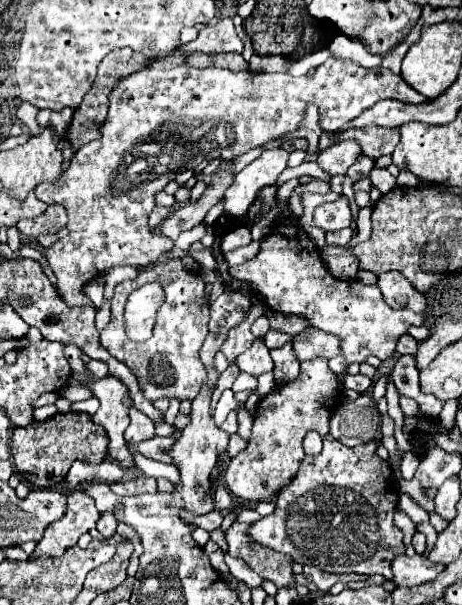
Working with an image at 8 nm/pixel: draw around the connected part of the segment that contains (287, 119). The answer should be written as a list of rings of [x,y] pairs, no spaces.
[[[330,58],[328,62],[324,62],[322,66],[318,66],[312,76],[300,76],[300,78],[294,78],[294,76],[288,76],[288,74],[232,72],[232,70],[222,70],[222,68],[202,68],[202,70],[198,70],[198,68],[192,68],[192,66],[188,66],[188,64],[182,64],[182,66],[172,68],[172,70],[154,70],[154,68],[142,70],[142,72],[138,72],[138,74],[132,74],[132,76],[120,80],[118,86],[110,92],[110,110],[108,110],[108,120],[106,120],[106,124],[102,126],[102,138],[100,138],[100,140],[94,140],[94,142],[90,142],[90,144],[86,144],[84,148],[80,148],[80,150],[74,154],[70,168],[64,170],[62,176],[60,176],[54,184],[42,182],[42,184],[36,188],[36,196],[38,196],[42,202],[56,202],[56,204],[62,204],[62,206],[66,208],[66,214],[68,214],[68,226],[66,226],[66,228],[70,230],[70,234],[68,234],[66,238],[58,240],[58,242],[56,242],[54,246],[50,246],[48,250],[44,250],[44,256],[46,256],[48,264],[50,264],[52,270],[56,272],[58,294],[69,306],[78,306],[78,304],[92,305],[91,300],[88,300],[87,296],[82,296],[82,286],[84,286],[90,278],[104,274],[104,272],[106,272],[108,268],[112,268],[114,264],[148,264],[148,262],[152,262],[154,258],[158,258],[160,254],[164,254],[166,250],[170,250],[170,248],[174,246],[172,240],[168,240],[166,236],[160,236],[160,234],[156,234],[156,232],[150,230],[150,226],[148,226],[148,216],[150,216],[150,212],[152,212],[154,206],[156,206],[156,202],[154,202],[156,192],[164,190],[164,186],[172,180],[172,176],[176,178],[176,174],[178,174],[180,170],[186,170],[188,162],[192,162],[192,156],[206,156],[206,158],[210,158],[210,160],[214,160],[214,158],[218,158],[218,160],[230,160],[230,158],[236,158],[236,156],[240,156],[240,154],[244,154],[244,152],[248,152],[248,150],[252,150],[252,148],[258,148],[258,146],[262,146],[262,144],[266,144],[266,142],[270,142],[270,140],[274,140],[274,138],[278,138],[278,136],[282,136],[282,134],[294,132],[294,130],[300,126],[302,118],[306,116],[306,106],[310,104],[310,100],[318,106],[318,122],[320,122],[320,128],[322,128],[324,132],[336,132],[336,130],[342,128],[346,122],[354,120],[358,114],[362,114],[366,108],[370,108],[370,106],[374,106],[378,100],[386,100],[386,98],[390,98],[390,100],[402,100],[402,102],[406,102],[406,104],[424,104],[424,102],[430,102],[430,100],[426,100],[426,96],[422,96],[420,92],[414,92],[414,88],[410,88],[410,86],[406,84],[406,80],[402,80],[402,76],[394,74],[392,70],[386,70],[386,68],[364,68],[364,66],[360,66],[360,64],[354,64],[354,62],[350,62],[350,60],[340,60],[340,58],[338,58],[338,60],[336,60],[336,58]]]

